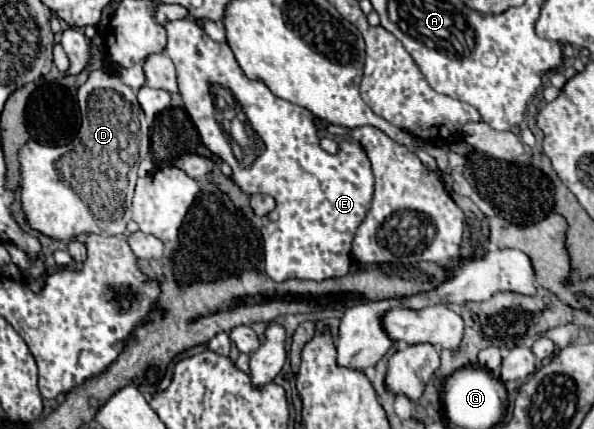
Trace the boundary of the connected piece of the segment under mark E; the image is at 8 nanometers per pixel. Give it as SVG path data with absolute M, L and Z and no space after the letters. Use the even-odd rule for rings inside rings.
M190 18L168 20L164 28L168 32L166 54L176 66L180 96L204 146L232 166L232 178L244 194L270 194L276 200L274 210L264 216L262 226L266 274L274 282L346 276L352 264L350 246L356 228L372 202L370 184L374 184L374 176L370 160L364 156L364 148L356 142L340 142L334 156L324 152L320 148L312 112L274 96L262 82L248 80L228 44L210 40L210 36ZM212 84L228 88L236 96L252 130L264 142L262 154L248 166L236 160L229 138L214 118Z

